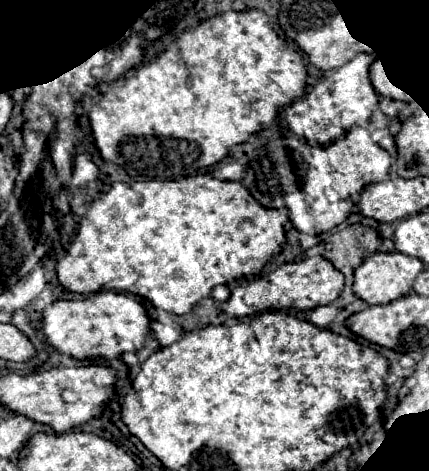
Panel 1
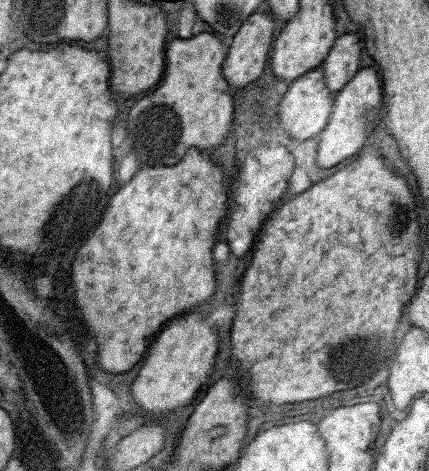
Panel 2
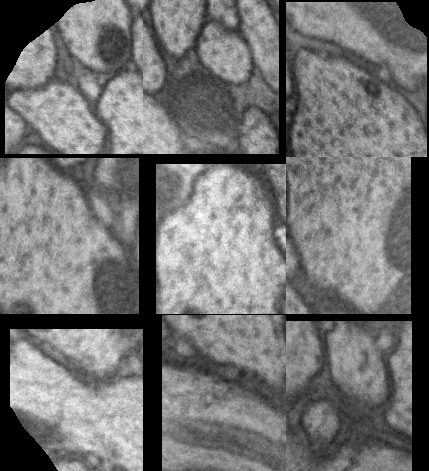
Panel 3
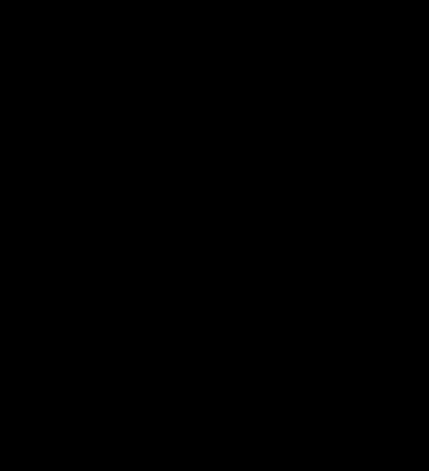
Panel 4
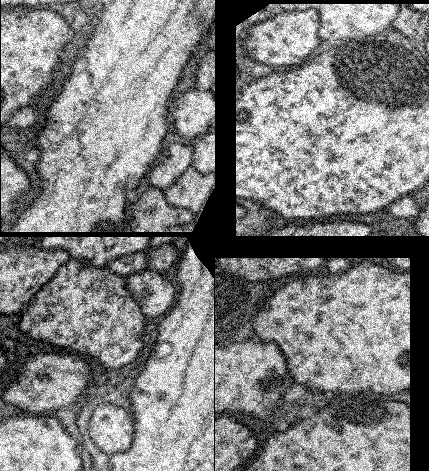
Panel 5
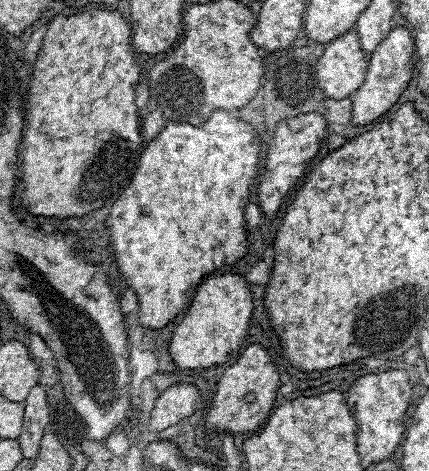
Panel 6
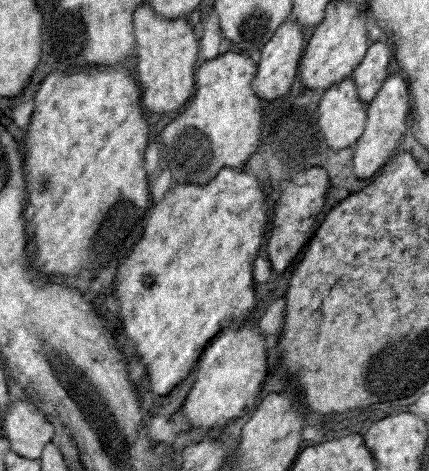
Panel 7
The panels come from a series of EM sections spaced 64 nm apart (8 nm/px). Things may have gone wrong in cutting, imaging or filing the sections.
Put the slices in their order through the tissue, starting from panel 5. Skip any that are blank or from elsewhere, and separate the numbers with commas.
5, 3, 7, 6, 2, 1

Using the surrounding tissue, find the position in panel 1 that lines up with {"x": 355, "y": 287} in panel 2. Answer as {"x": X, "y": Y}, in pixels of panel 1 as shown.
{"x": 272, "y": 423}

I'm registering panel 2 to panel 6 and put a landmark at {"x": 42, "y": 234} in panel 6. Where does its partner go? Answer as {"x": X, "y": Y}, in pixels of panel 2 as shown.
{"x": 10, "y": 264}

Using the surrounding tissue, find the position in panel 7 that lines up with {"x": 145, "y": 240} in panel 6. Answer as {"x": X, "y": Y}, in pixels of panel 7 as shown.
{"x": 149, "y": 309}

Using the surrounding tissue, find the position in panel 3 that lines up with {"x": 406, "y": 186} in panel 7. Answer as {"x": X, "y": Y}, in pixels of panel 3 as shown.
{"x": 323, "y": 79}

